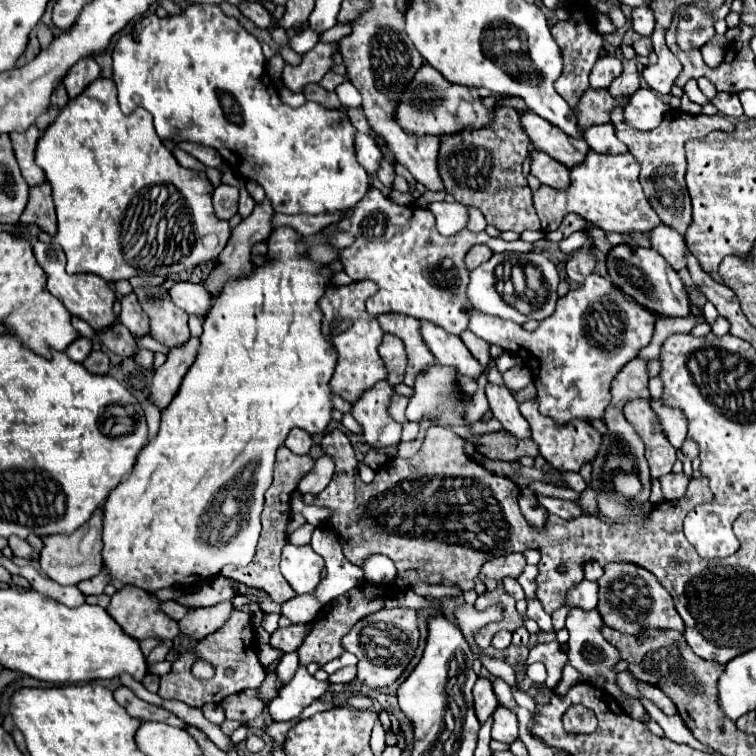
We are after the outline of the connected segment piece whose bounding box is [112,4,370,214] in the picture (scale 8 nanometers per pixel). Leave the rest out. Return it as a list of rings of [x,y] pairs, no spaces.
[[[188,4],[186,8],[182,8],[180,14],[176,16],[166,16],[166,18],[156,18],[154,14],[143,16],[138,22],[134,22],[120,34],[114,50],[112,50],[112,60],[114,60],[114,82],[118,86],[118,102],[124,114],[130,114],[134,110],[134,100],[132,96],[138,94],[142,98],[142,106],[154,116],[154,128],[156,134],[162,140],[172,140],[176,144],[180,142],[194,142],[194,144],[204,144],[210,148],[216,148],[220,152],[220,156],[232,166],[232,170],[236,174],[240,174],[244,180],[256,180],[264,190],[266,190],[266,198],[272,202],[272,208],[276,212],[282,214],[334,214],[334,212],[342,212],[346,208],[352,208],[358,204],[358,200],[362,200],[362,196],[368,192],[368,174],[366,170],[358,164],[356,160],[356,128],[348,118],[348,112],[344,108],[326,108],[318,102],[306,102],[300,108],[290,108],[286,104],[280,102],[276,90],[272,88],[270,76],[264,72],[266,68],[266,58],[262,54],[260,42],[246,32],[236,18],[226,16],[218,4]]]

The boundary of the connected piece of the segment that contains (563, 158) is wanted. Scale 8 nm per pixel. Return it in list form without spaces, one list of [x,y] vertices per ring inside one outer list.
[[[530,110],[520,112],[520,124],[526,136],[530,136],[530,142],[534,148],[550,154],[552,158],[556,158],[568,168],[578,164],[588,152],[588,144],[584,140],[570,138],[560,128],[554,128],[554,124],[546,122],[544,118],[536,116]]]

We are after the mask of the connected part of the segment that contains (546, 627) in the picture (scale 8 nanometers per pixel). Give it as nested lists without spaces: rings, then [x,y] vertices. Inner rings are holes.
[[[526,598],[526,616],[536,620],[540,630],[544,630],[544,632],[552,632],[554,630],[552,622],[550,622],[550,616],[544,612],[544,608],[542,608],[538,598]]]

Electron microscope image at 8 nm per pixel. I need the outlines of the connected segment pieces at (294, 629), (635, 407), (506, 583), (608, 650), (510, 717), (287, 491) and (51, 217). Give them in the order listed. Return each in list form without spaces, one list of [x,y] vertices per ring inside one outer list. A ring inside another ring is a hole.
[[[292,624],[288,628],[278,628],[272,634],[270,644],[274,648],[284,650],[284,652],[294,652],[294,650],[298,650],[302,646],[304,636],[306,636],[306,626],[304,624]]]
[[[630,400],[630,404],[624,406],[624,416],[646,446],[652,478],[668,474],[676,462],[676,448],[662,432],[658,414],[652,410],[650,400]]]
[[[508,578],[508,580],[500,580],[500,584],[502,584],[502,588],[504,588],[512,598],[516,598],[516,600],[522,600],[522,598],[524,598],[524,590],[522,590],[522,586],[518,584],[518,580]]]
[[[570,608],[570,616],[566,618],[566,628],[570,632],[570,640],[566,644],[566,654],[568,654],[568,664],[572,664],[582,676],[584,680],[594,680],[598,676],[604,678],[604,690],[610,692],[614,698],[628,698],[628,694],[624,694],[618,688],[618,680],[616,680],[616,664],[622,660],[618,648],[614,648],[610,642],[604,640],[604,636],[600,634],[602,628],[602,616],[598,610],[582,610],[582,608]],[[590,648],[598,648],[602,652],[602,660],[590,660],[588,658],[588,650]]]
[[[498,704],[492,718],[494,718],[494,722],[492,722],[492,738],[494,740],[510,744],[518,738],[518,718],[510,708]]]
[[[280,446],[276,452],[276,466],[274,466],[274,482],[266,492],[266,504],[264,504],[264,512],[262,512],[262,534],[260,534],[260,542],[256,548],[256,556],[254,560],[240,568],[240,566],[226,566],[222,568],[222,574],[228,578],[234,578],[238,582],[244,582],[248,586],[254,588],[262,588],[266,590],[274,602],[284,602],[290,600],[296,592],[290,588],[290,584],[286,584],[284,576],[280,574],[278,562],[280,562],[280,552],[286,544],[286,522],[290,518],[290,496],[298,486],[298,480],[310,472],[310,468],[314,466],[314,460],[310,456],[298,456],[294,452],[290,452],[286,446]]]
[[[50,182],[30,188],[30,198],[20,220],[24,224],[38,224],[48,234],[56,234],[56,214],[50,196]]]

